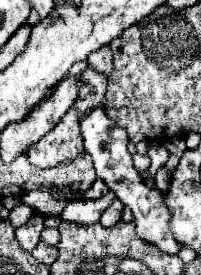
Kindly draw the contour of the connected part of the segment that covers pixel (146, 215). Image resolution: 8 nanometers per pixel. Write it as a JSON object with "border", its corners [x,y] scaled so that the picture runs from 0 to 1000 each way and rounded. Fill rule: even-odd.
{"border":[[[488,382],[448,411],[398,425],[398,476],[408,476],[408,498],[418,498],[418,535],[458,564],[478,636],[577,702],[577,716],[617,745],[637,745],[657,760],[687,862],[706,862],[726,884],[776,891],[816,920],[886,920],[886,905],[905,891],[856,862],[856,840],[836,825],[846,775],[836,775],[836,753],[816,745],[816,702],[796,702],[776,687],[746,687],[716,665],[716,651],[697,644],[697,629],[677,622],[677,607],[657,593],[657,564],[627,542],[637,535],[627,469],[567,455],[567,440],[537,425],[517,382]]]}

